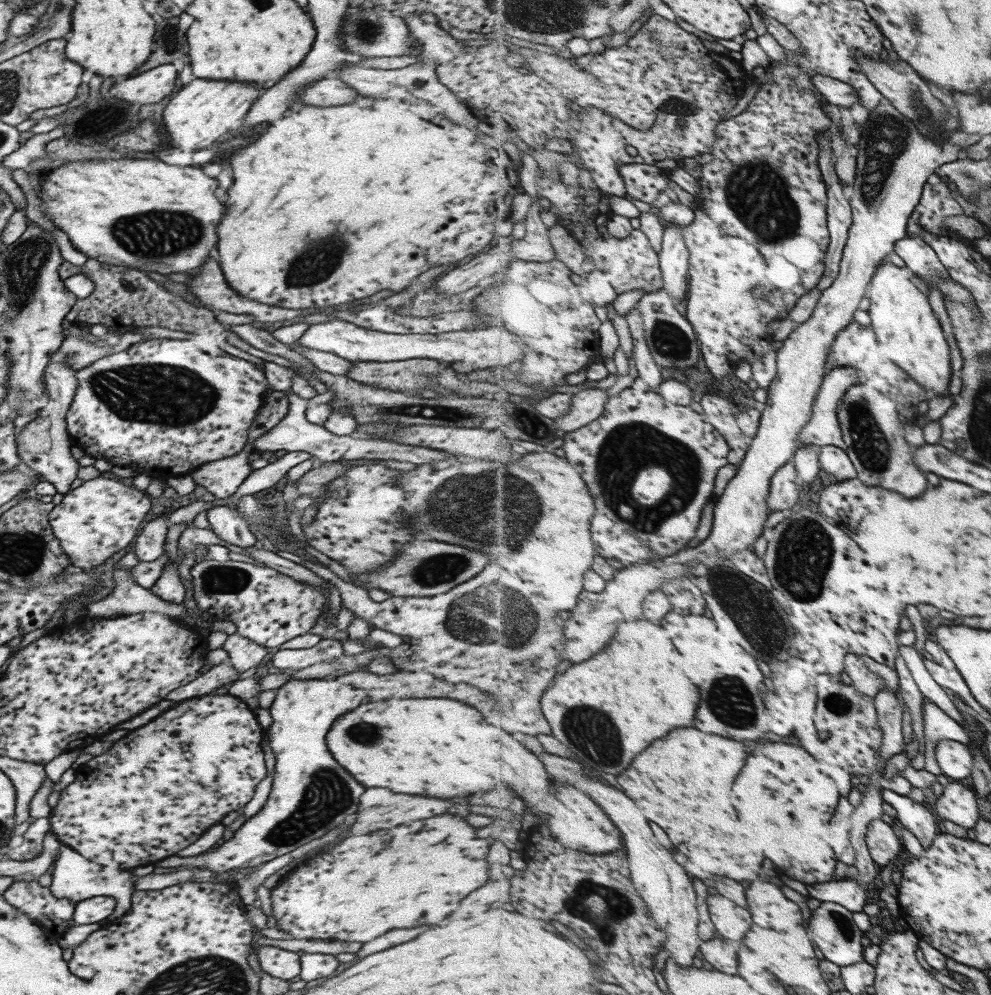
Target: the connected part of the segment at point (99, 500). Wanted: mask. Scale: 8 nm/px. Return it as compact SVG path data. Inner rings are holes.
M99 475L63 495L59 504L49 511L49 528L60 540L69 565L79 570L91 570L133 540L149 508L151 501L143 491Z

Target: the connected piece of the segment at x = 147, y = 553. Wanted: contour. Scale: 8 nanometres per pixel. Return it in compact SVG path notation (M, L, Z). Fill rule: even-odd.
M159 516L141 528L133 546L138 562L152 562L161 556L168 527L164 516Z

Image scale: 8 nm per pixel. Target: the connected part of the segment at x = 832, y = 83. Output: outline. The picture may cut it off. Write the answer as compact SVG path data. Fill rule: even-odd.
M822 74L813 76L811 83L820 95L837 107L849 109L855 104L861 104L861 99L859 99L853 85Z

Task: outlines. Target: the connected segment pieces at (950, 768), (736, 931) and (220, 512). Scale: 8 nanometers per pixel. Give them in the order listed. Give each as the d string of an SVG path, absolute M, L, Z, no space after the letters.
M942 740L937 747L937 760L943 772L951 778L969 778L973 774L975 757L968 744Z
M720 893L711 895L708 903L712 922L724 938L740 941L752 929L754 920L750 909L739 906Z
M213 506L206 510L206 518L210 530L221 540L239 548L254 544L254 533L249 531L246 522L234 511L234 507Z

